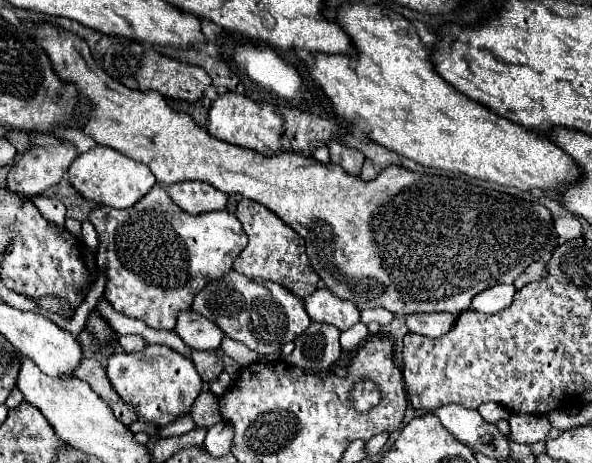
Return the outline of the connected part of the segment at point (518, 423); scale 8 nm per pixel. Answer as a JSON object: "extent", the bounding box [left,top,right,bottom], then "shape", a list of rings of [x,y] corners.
{"extent":[510,413,550,443],"shape":[[[514,413],[510,419],[510,441],[514,443],[538,443],[550,435],[550,423],[546,415],[522,415]]]}

